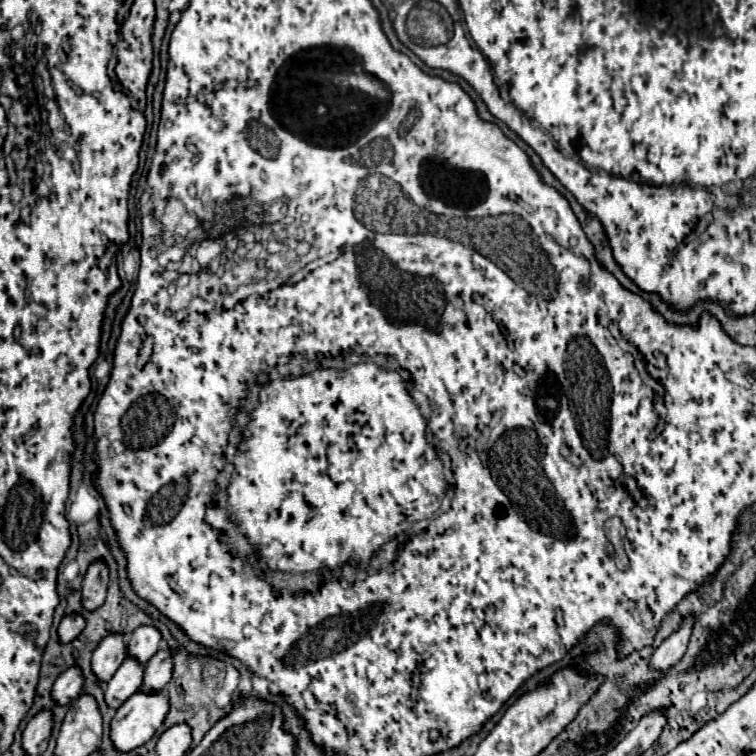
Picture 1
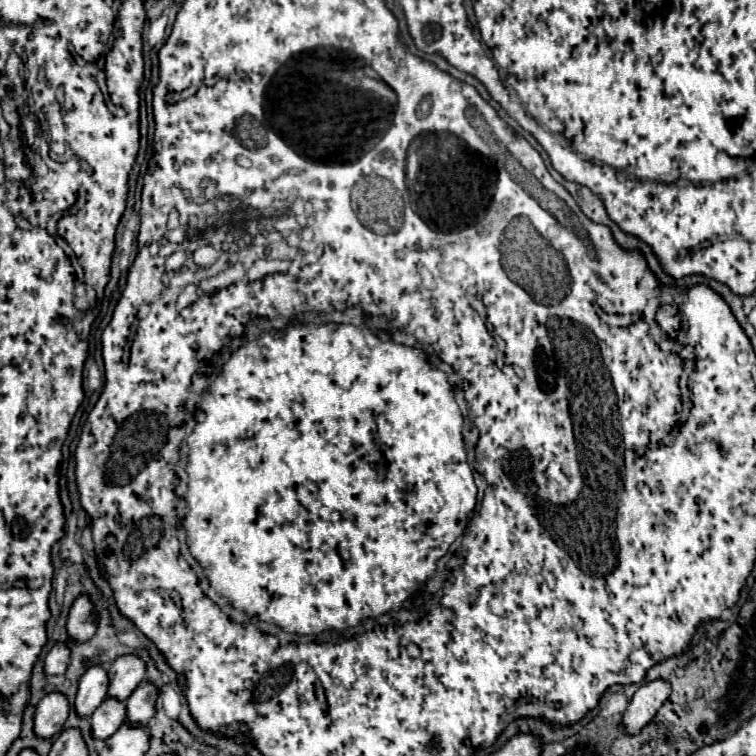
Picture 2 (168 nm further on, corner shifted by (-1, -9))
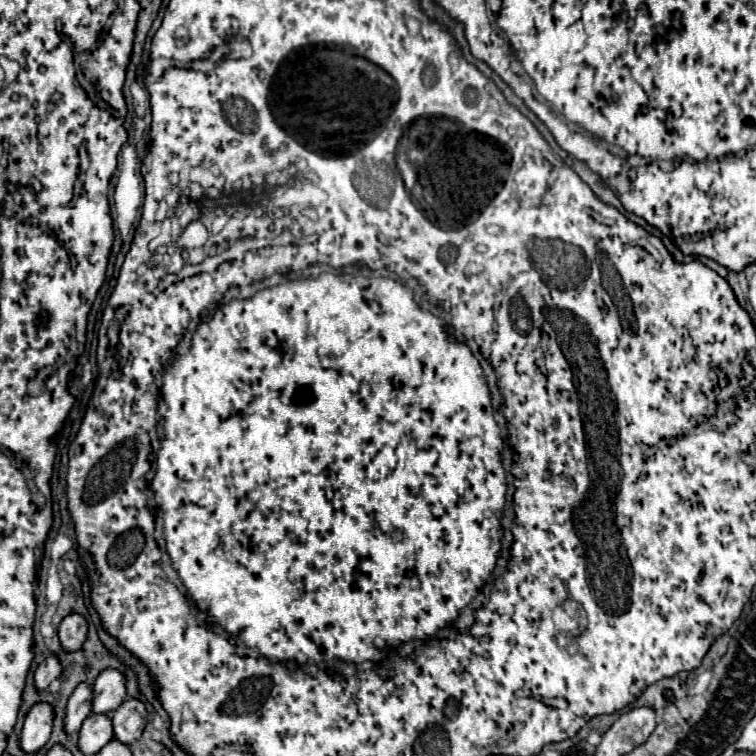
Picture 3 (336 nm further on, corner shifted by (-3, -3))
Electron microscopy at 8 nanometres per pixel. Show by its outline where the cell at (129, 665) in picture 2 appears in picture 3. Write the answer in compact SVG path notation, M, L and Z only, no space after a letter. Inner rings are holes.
M105 668L93 686L93 712L111 714L127 698L125 674L115 668Z

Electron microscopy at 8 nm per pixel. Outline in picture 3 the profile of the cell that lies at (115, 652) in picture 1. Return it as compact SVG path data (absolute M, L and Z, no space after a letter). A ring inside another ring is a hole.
M81 682L67 702L67 716L65 716L65 732L73 734L81 728L83 720L93 710L93 688L87 682Z

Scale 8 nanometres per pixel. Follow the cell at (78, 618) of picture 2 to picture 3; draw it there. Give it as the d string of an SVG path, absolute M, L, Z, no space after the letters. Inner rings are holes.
M71 612L69 616L63 618L59 626L59 638L61 638L61 646L69 652L81 648L81 644L87 638L87 620L81 614Z

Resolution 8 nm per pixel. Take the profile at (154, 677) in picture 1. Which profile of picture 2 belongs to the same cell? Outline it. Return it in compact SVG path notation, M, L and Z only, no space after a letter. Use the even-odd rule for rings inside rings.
M147 680L141 682L131 694L131 698L127 698L125 702L127 722L131 726L147 726L149 720L155 716L155 698L157 698L155 686L149 684Z

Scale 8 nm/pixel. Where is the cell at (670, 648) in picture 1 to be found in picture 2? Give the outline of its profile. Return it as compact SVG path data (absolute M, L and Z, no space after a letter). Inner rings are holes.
M663 680L643 684L631 698L627 710L623 712L623 730L627 730L627 734L639 734L639 730L643 730L643 726L647 726L651 718L655 718L657 710L663 706L669 692L671 686Z

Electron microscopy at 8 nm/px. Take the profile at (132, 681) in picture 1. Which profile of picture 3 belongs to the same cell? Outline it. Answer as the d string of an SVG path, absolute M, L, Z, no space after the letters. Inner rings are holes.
M91 714L79 730L79 748L83 754L97 754L113 738L111 716Z

